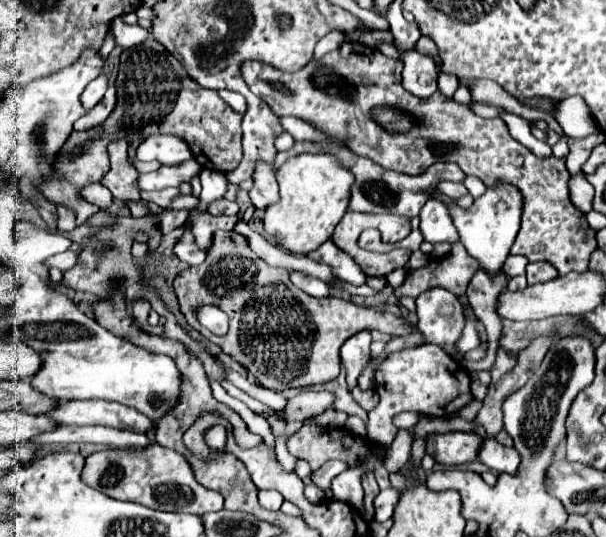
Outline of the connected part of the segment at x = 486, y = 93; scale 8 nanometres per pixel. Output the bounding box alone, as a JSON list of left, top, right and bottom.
[460,78,566,138]

